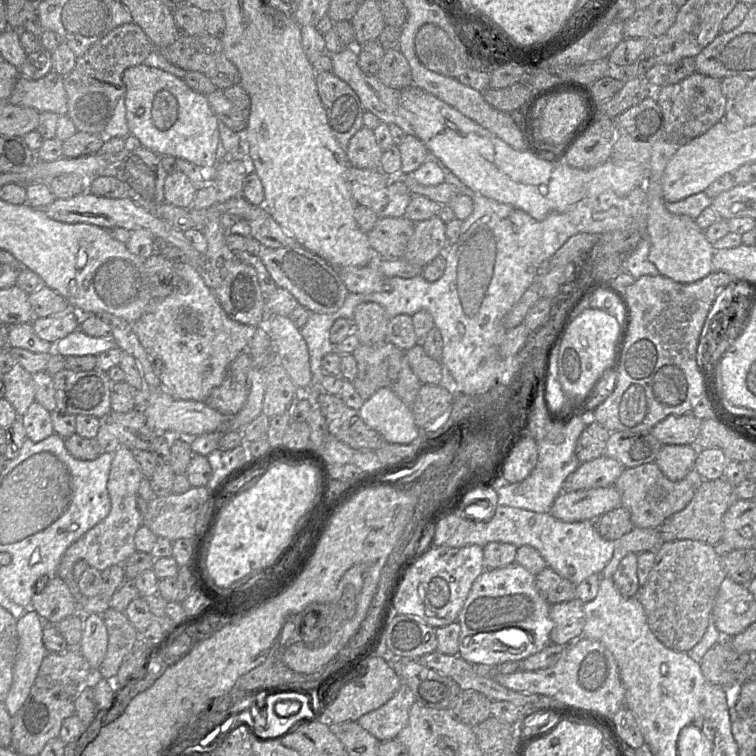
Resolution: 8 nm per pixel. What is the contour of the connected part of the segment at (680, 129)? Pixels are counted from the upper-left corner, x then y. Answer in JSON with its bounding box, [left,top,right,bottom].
[655,72,730,141]

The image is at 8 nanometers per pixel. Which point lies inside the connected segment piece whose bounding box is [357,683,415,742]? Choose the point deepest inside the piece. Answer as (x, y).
(385, 723)

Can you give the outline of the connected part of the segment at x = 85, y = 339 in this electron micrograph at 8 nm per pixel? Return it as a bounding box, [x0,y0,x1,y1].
[54,328,115,357]

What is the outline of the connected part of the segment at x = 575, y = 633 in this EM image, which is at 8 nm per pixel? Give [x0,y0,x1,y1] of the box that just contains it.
[550,599,586,645]

